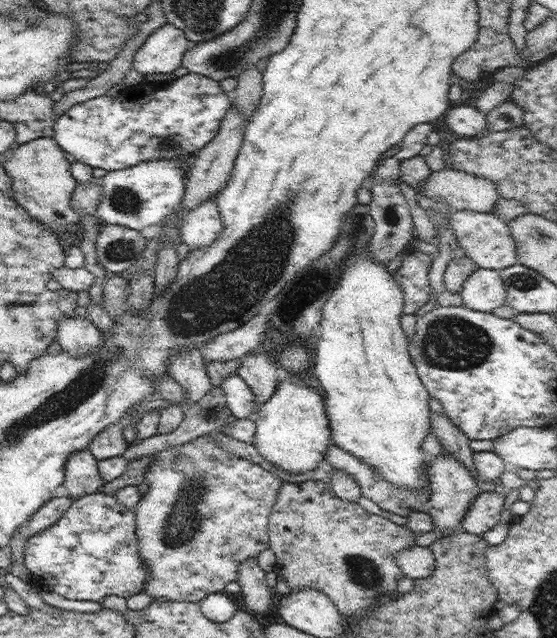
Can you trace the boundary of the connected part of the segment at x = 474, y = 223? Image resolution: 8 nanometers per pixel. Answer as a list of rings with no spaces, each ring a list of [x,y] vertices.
[[[471,210],[451,211],[450,227],[453,229],[460,249],[464,250],[478,268],[501,271],[517,261],[516,246],[507,221],[492,213],[479,213]]]

